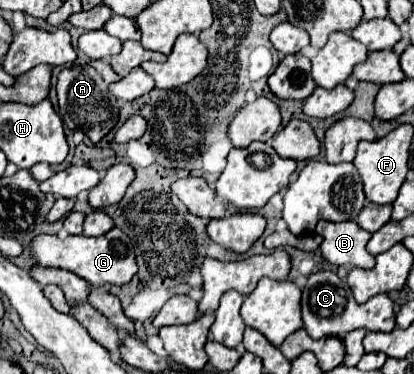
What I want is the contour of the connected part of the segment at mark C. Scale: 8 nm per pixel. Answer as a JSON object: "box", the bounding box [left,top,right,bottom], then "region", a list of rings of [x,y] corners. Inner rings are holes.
{"box":[301,271,395,339],"region":[[[317,271],[309,275],[307,285],[303,289],[303,299],[301,299],[301,317],[303,317],[305,331],[313,339],[343,337],[345,333],[355,329],[383,331],[383,333],[389,333],[395,329],[395,311],[389,295],[385,293],[375,295],[367,303],[359,305],[355,303],[349,285],[343,279],[339,279],[333,271]]]}

